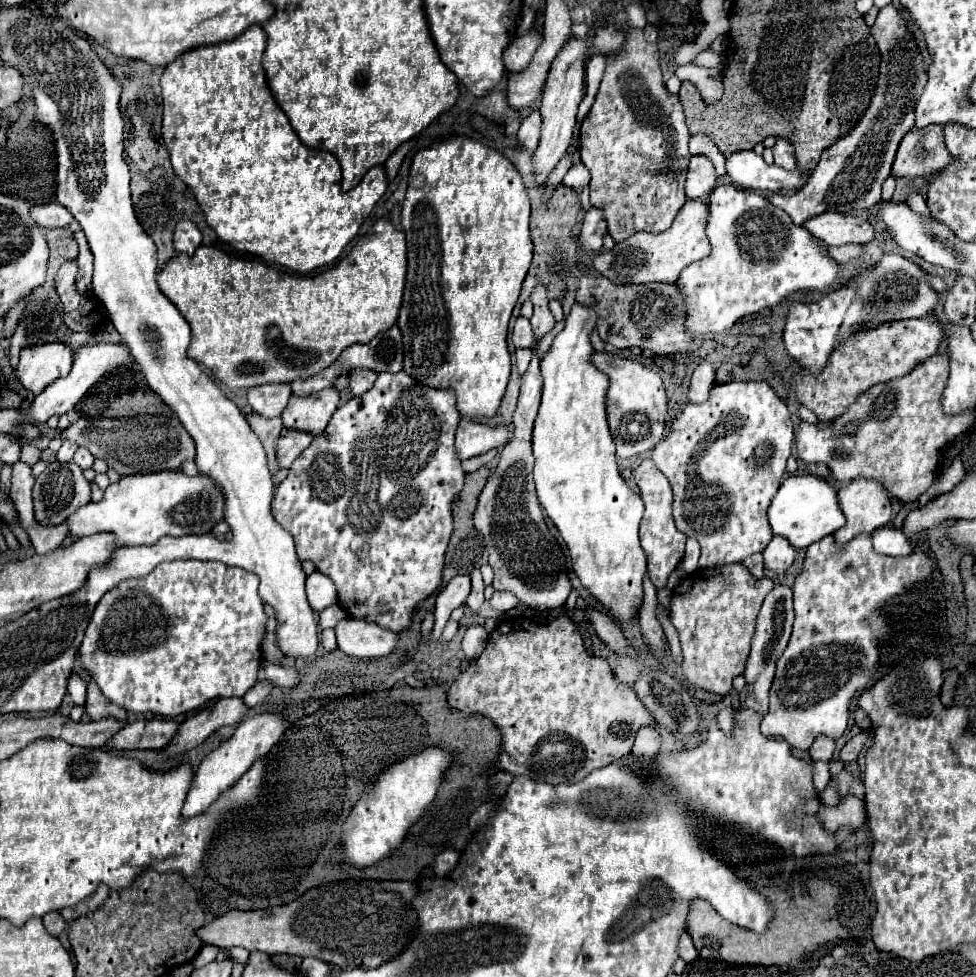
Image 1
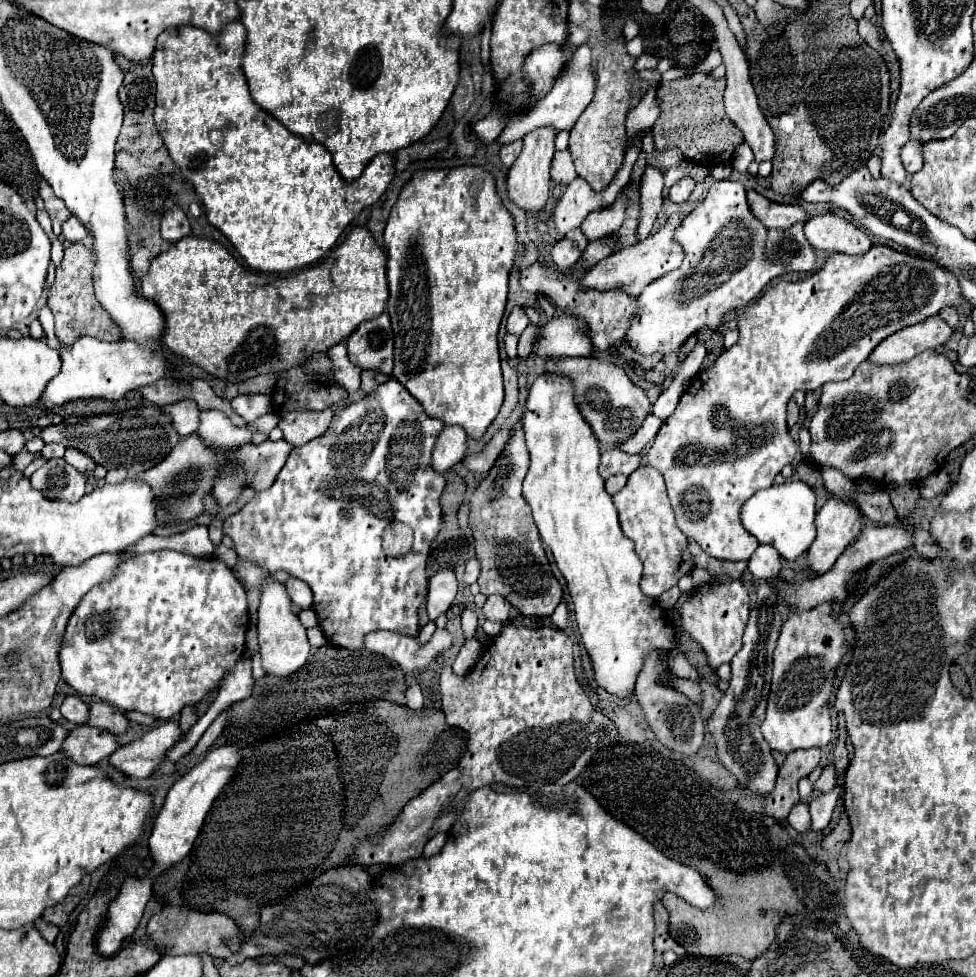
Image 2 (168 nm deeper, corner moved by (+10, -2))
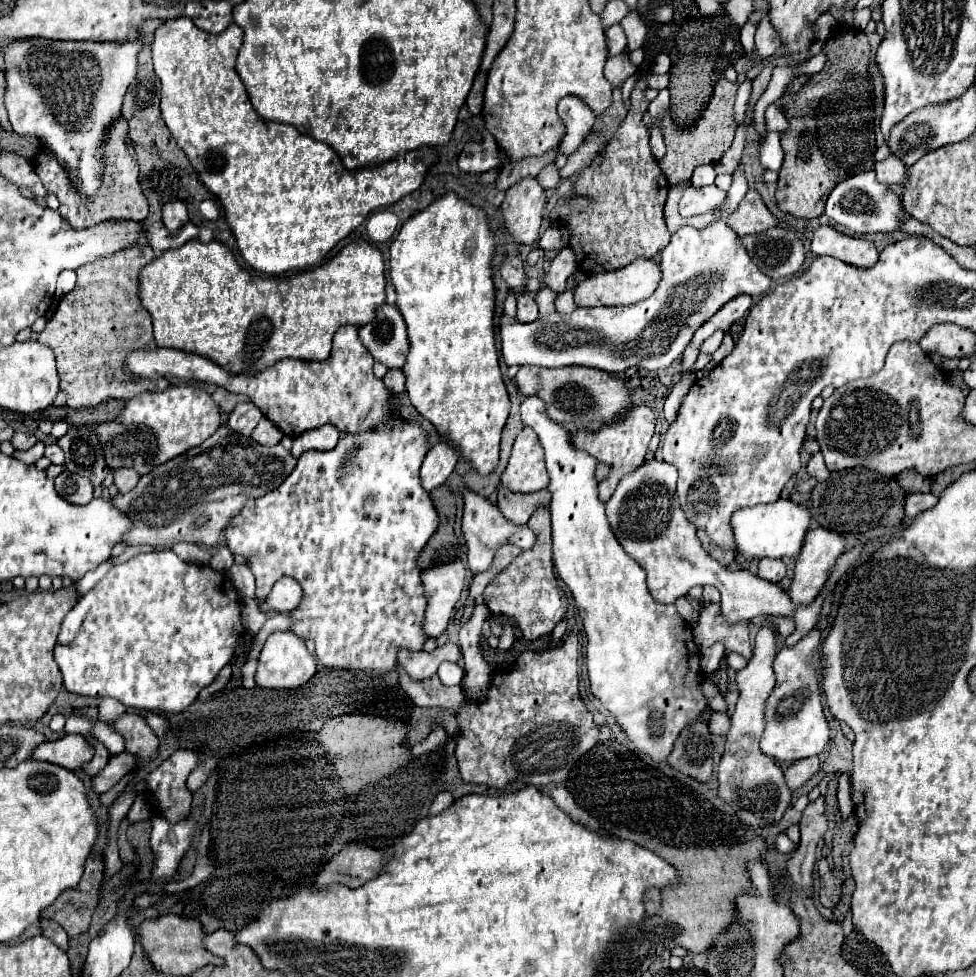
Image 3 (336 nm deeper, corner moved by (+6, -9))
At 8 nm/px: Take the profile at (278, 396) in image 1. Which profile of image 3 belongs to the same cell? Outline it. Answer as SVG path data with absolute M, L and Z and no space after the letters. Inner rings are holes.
M251 401L245 403L237 403L235 409L229 415L229 427L245 437L251 435L251 431L257 427L257 423L261 421L263 413L259 411L259 407L255 407Z

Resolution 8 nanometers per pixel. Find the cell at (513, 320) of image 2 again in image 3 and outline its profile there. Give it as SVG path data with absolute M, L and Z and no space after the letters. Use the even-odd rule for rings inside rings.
M529 295L517 297L517 319L521 323L531 323L533 319L537 319L537 303Z

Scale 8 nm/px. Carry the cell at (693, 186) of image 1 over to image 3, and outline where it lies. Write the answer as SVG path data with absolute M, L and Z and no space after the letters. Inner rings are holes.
M715 185L709 187L687 187L683 191L681 203L679 203L679 213L683 217L693 217L699 213L707 213L715 207L719 207L725 201L725 191L717 189Z

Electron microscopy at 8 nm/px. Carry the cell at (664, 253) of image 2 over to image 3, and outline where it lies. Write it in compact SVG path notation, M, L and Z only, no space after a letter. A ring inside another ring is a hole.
M637 259L617 271L603 271L589 275L577 289L575 289L575 303L577 307L599 307L599 305L631 305L647 299L661 281L661 267L653 259Z

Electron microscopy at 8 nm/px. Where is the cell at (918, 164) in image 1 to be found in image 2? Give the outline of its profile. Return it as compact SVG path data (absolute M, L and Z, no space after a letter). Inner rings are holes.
M909 140L901 150L901 162L909 174L915 174L923 168L923 156L921 156L921 144Z

